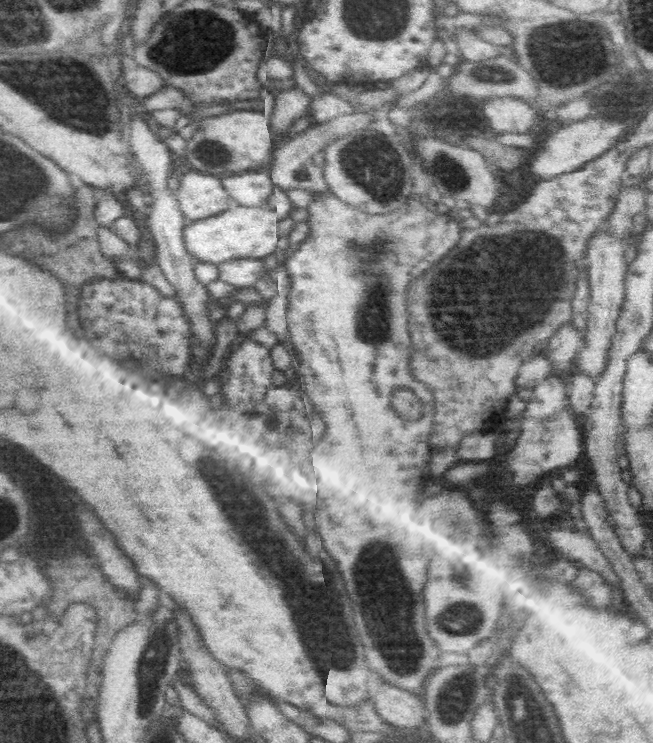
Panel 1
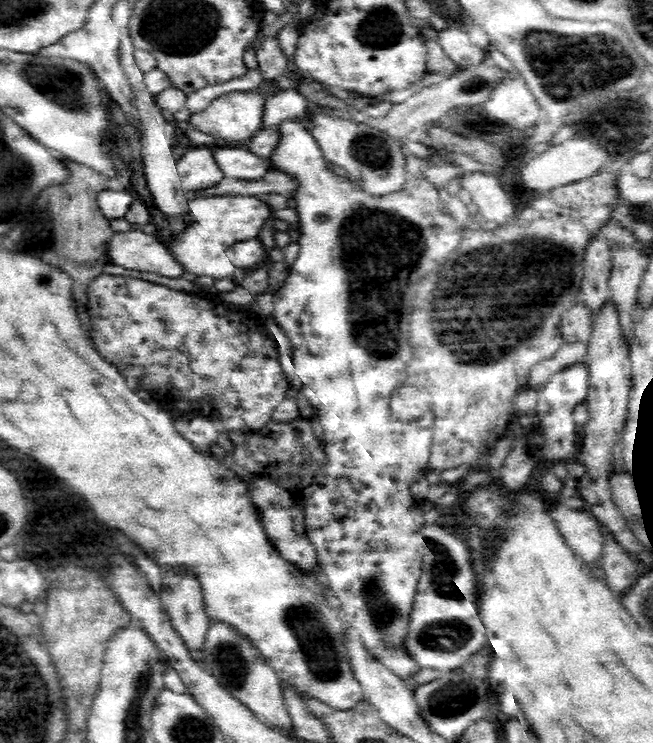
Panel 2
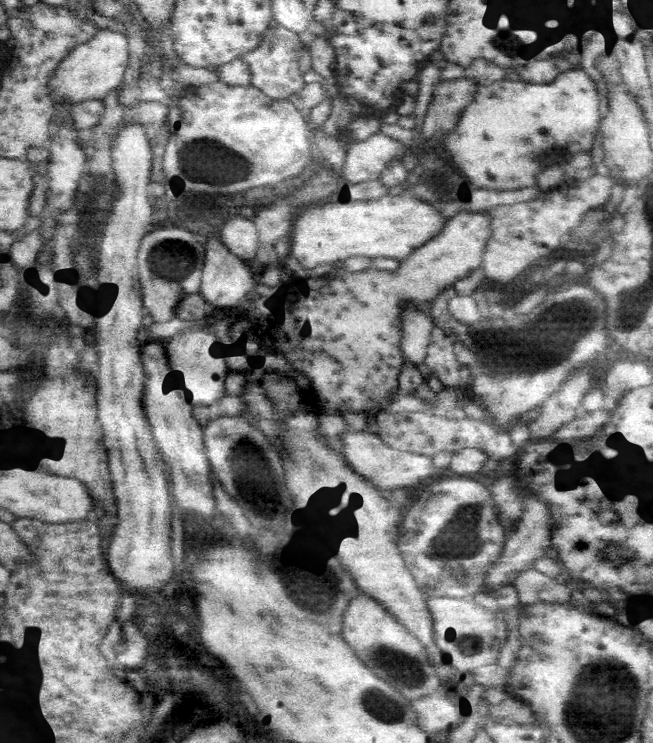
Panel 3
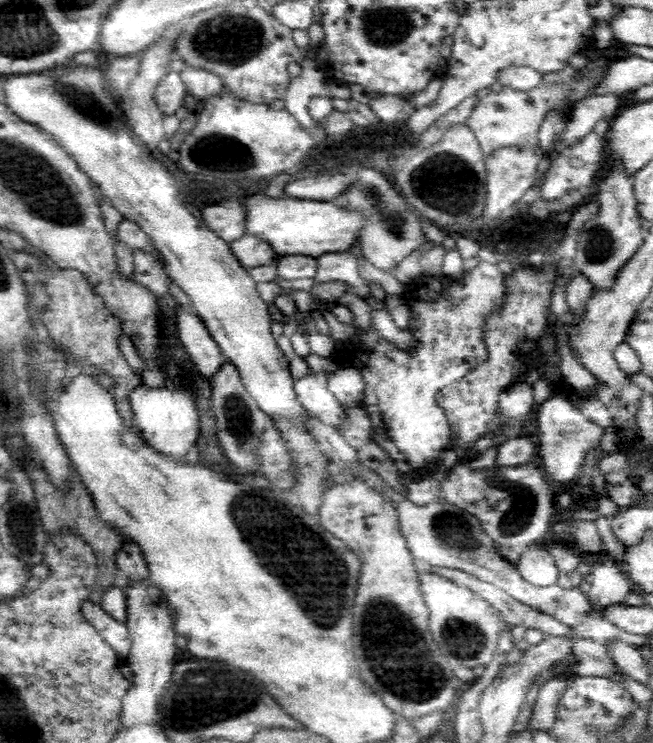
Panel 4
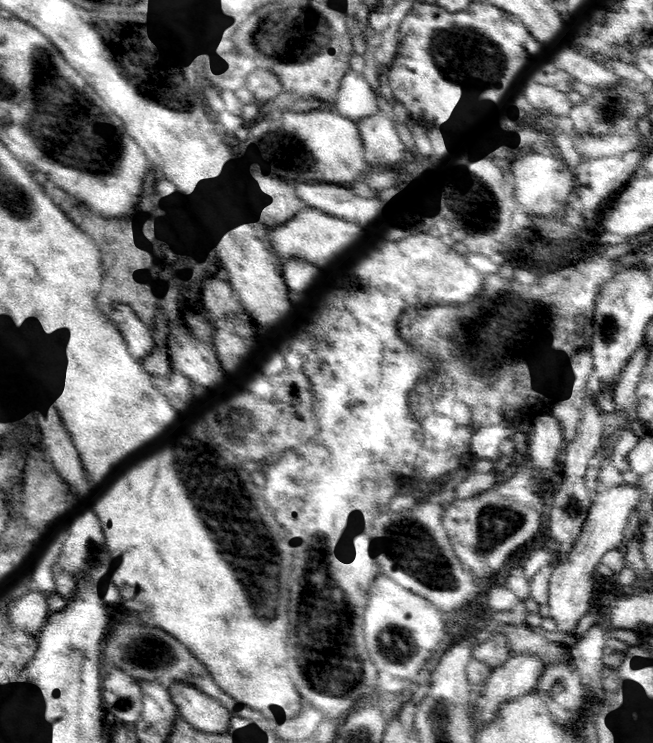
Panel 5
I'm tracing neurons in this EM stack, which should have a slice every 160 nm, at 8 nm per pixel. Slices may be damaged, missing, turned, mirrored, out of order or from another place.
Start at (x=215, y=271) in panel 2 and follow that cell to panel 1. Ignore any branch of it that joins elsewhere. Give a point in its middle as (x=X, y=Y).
(x=249, y=232)

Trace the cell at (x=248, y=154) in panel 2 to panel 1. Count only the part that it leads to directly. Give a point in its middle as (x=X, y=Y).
(x=252, y=189)

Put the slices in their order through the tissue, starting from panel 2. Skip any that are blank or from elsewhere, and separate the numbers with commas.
2, 1, 5, 4, 3

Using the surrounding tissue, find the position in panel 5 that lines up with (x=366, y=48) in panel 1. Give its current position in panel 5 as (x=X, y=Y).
(x=450, y=96)

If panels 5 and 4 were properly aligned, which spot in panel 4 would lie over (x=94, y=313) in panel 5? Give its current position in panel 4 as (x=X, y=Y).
(x=76, y=353)

